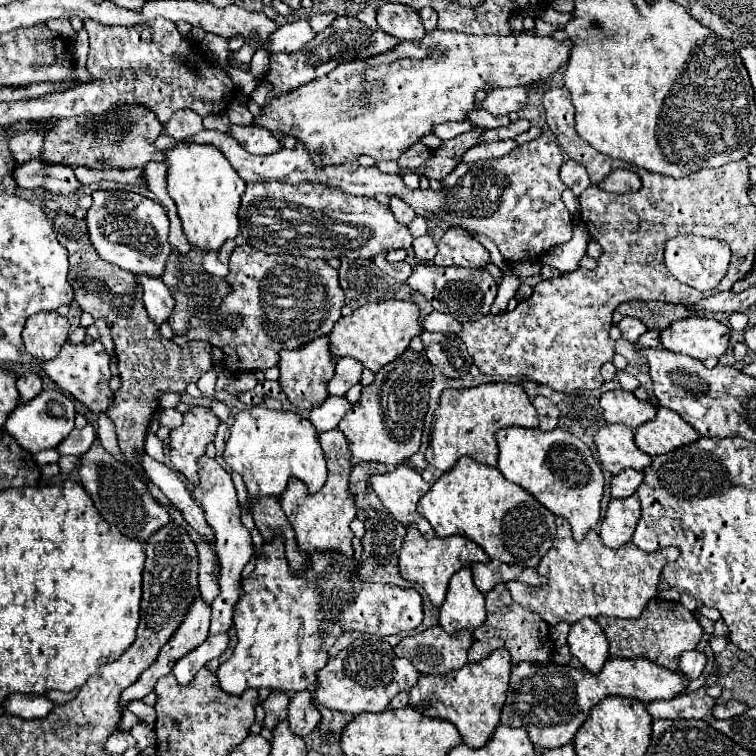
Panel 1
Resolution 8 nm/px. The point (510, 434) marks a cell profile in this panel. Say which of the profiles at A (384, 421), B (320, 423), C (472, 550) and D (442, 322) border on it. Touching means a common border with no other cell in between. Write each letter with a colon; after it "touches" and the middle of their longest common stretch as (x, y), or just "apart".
A: apart
B: apart
C: apart
D: apart

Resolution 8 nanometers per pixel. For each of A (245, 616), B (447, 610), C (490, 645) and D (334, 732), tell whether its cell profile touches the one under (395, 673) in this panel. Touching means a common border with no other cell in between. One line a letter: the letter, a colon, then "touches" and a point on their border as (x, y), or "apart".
A: touches (317, 672)
B: apart
C: apart
D: touches (334, 710)

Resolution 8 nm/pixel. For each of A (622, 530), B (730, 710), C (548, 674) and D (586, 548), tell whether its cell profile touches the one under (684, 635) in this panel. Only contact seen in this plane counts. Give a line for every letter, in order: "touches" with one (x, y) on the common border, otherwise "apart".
A: apart
B: apart
C: touches (648, 660)
D: touches (625, 618)

